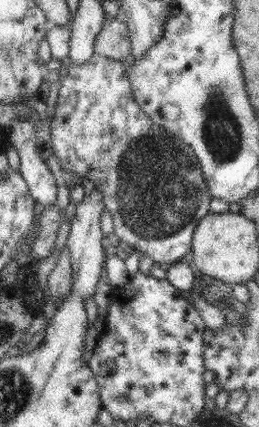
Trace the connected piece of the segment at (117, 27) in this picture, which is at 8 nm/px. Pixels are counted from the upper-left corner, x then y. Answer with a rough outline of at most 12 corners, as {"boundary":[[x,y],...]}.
{"boundary":[[107,18],[95,54],[123,63],[131,55],[126,22]]}

